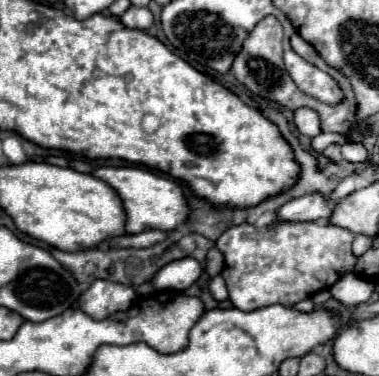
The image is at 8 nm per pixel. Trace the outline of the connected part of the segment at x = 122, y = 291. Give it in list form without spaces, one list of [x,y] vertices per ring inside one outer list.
[[[97,280],[85,290],[79,298],[79,306],[91,318],[107,318],[119,310],[129,310],[131,304],[137,300],[137,294],[131,286]]]

